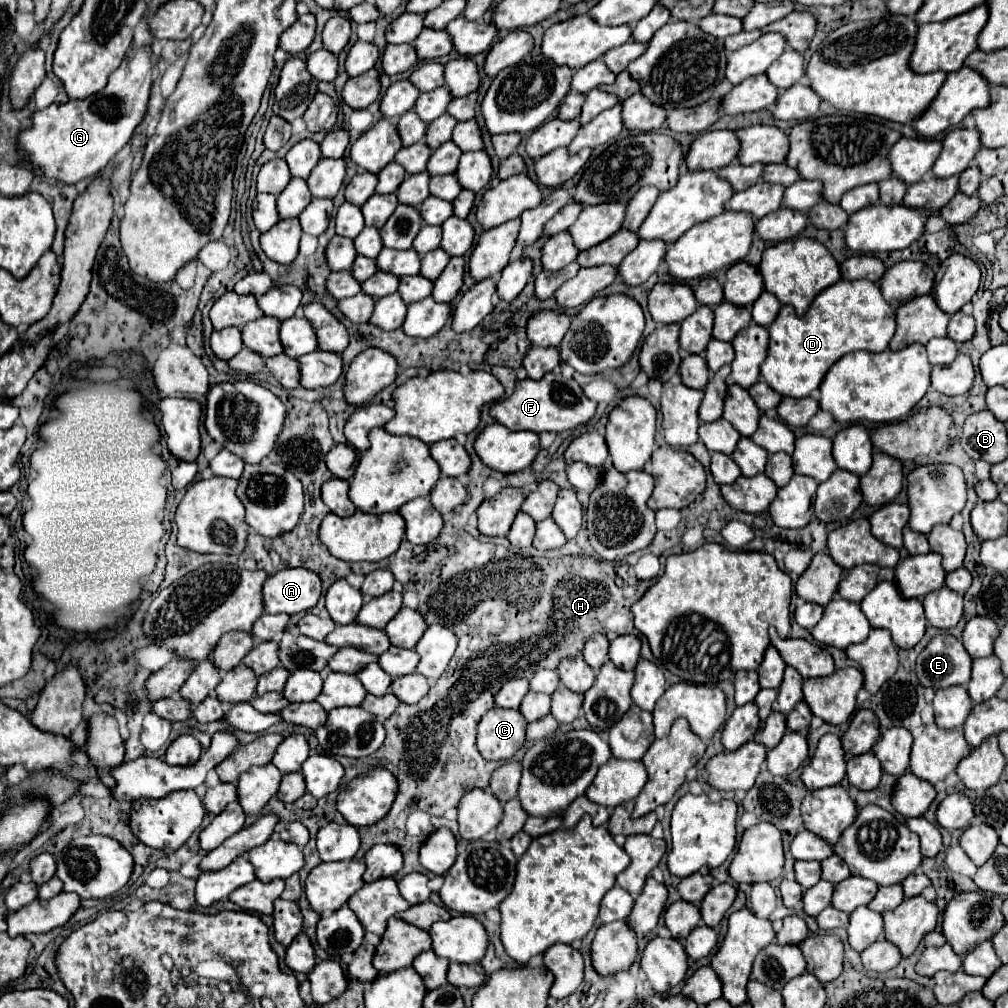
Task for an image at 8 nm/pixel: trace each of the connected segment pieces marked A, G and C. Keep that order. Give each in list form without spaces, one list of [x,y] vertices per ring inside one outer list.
[[[286,568],[268,578],[262,588],[264,612],[296,614],[316,606],[322,594],[322,582],[316,574],[302,568]]]
[[[152,44],[130,48],[122,66],[110,74],[110,84],[104,92],[94,94],[94,98],[50,104],[42,112],[36,112],[32,116],[34,126],[20,132],[18,148],[28,156],[30,162],[44,168],[46,178],[56,178],[62,184],[78,184],[80,180],[94,178],[94,174],[104,170],[128,144],[148,110],[152,90],[152,56]]]
[[[490,708],[478,724],[478,750],[484,760],[508,760],[526,742],[526,720],[520,710]]]

